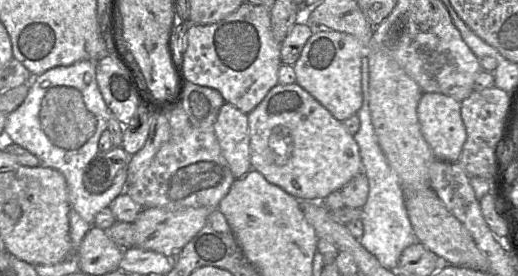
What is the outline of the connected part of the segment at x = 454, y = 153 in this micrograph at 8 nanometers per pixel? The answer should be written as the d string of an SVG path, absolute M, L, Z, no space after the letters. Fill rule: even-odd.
M423 93L417 116L424 139L437 159L458 162L467 139L461 102L442 93Z

